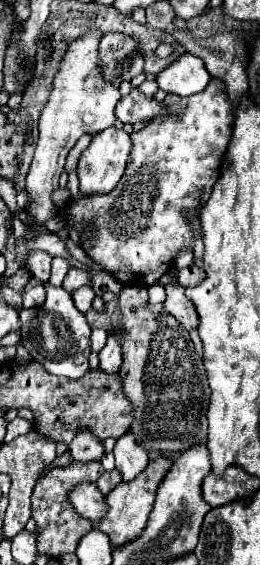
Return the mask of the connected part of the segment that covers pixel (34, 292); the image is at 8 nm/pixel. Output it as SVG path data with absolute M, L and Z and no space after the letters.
M36 285L28 291L24 291L24 307L40 307L46 299L46 291L42 285Z

